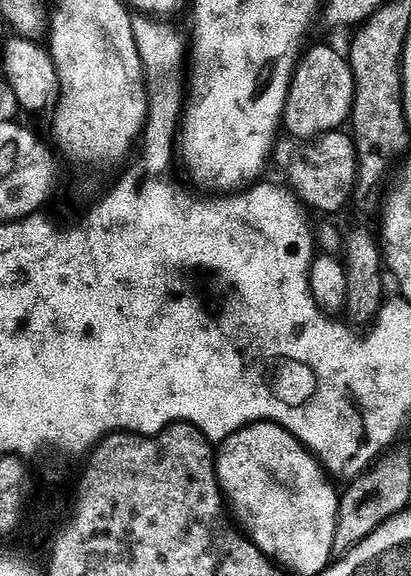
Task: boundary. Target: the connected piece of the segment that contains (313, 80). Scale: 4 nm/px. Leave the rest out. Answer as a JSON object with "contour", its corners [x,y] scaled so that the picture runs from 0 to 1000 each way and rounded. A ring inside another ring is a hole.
{"contour":[[[779,76],[752,90],[747,85],[725,104],[720,123],[710,128],[710,146],[701,151],[686,215],[720,233],[815,229],[849,214],[864,177],[866,137],[854,111],[813,85]]]}

